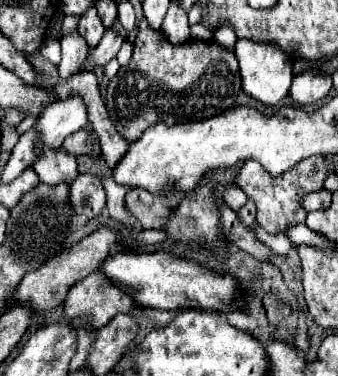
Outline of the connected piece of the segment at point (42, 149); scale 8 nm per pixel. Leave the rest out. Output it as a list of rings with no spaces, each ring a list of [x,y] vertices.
[[[38,145],[36,153],[36,165],[32,167],[42,183],[46,185],[58,185],[60,181],[72,183],[78,175],[76,157],[72,157],[64,147],[60,149],[48,149],[46,145]]]

